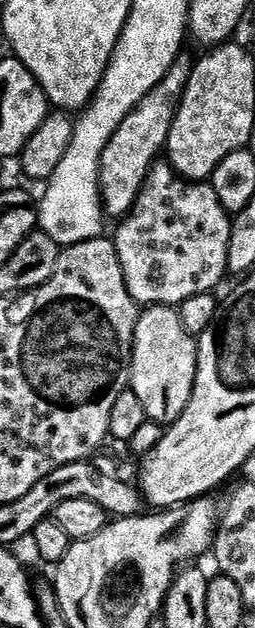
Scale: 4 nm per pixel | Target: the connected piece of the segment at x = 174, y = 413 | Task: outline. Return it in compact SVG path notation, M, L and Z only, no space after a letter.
M146 307L138 314L133 334L133 354L127 363L127 379L133 386L144 418L170 425L187 409L197 376L198 340L179 327L183 317L175 317L171 307Z

